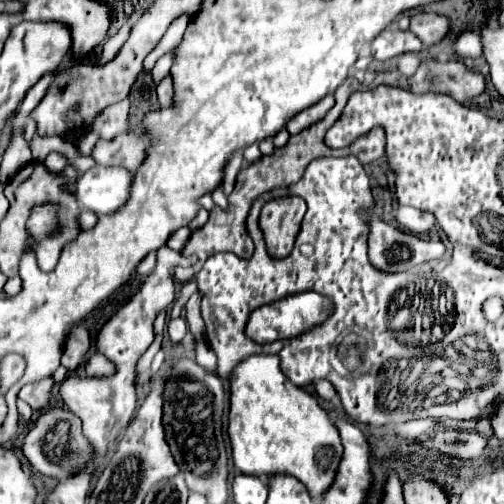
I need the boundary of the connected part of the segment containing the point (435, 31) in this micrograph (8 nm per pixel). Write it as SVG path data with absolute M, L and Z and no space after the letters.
M419 11L411 17L409 23L411 33L415 33L425 45L435 45L439 43L447 33L449 33L449 19L445 15L437 13L425 13Z

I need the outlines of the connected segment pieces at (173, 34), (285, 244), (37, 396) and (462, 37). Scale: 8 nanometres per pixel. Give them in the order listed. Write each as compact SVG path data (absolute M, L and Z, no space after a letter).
M183 14L172 22L166 31L165 35L162 37L158 45L147 55L143 61L143 76L148 76L155 66L156 61L163 56L165 53L170 52L175 48L182 40L183 35L189 23L189 14Z
M277 197L263 205L259 225L272 258L284 258L291 253L305 215L303 207L305 201L299 197Z
M41 379L35 383L27 383L21 387L19 397L23 401L27 401L33 409L47 409L49 407L49 395L51 395L51 387L53 387L53 379Z
M463 29L461 33L457 33L457 39L455 39L455 45L453 45L455 53L461 57L461 59L477 59L481 57L481 43L479 43L479 33L473 31L473 29Z

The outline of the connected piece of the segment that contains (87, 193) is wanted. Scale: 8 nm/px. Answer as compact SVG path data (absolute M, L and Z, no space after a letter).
M95 165L77 179L77 199L83 209L91 209L97 215L115 213L129 199L135 173L123 167Z

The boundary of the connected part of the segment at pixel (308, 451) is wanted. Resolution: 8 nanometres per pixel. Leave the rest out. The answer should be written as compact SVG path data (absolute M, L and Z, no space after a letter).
M251 355L235 365L229 379L227 433L235 469L263 479L275 473L293 475L309 489L313 501L319 501L327 485L333 483L343 453L327 413L313 395L291 385L279 367L277 355Z

